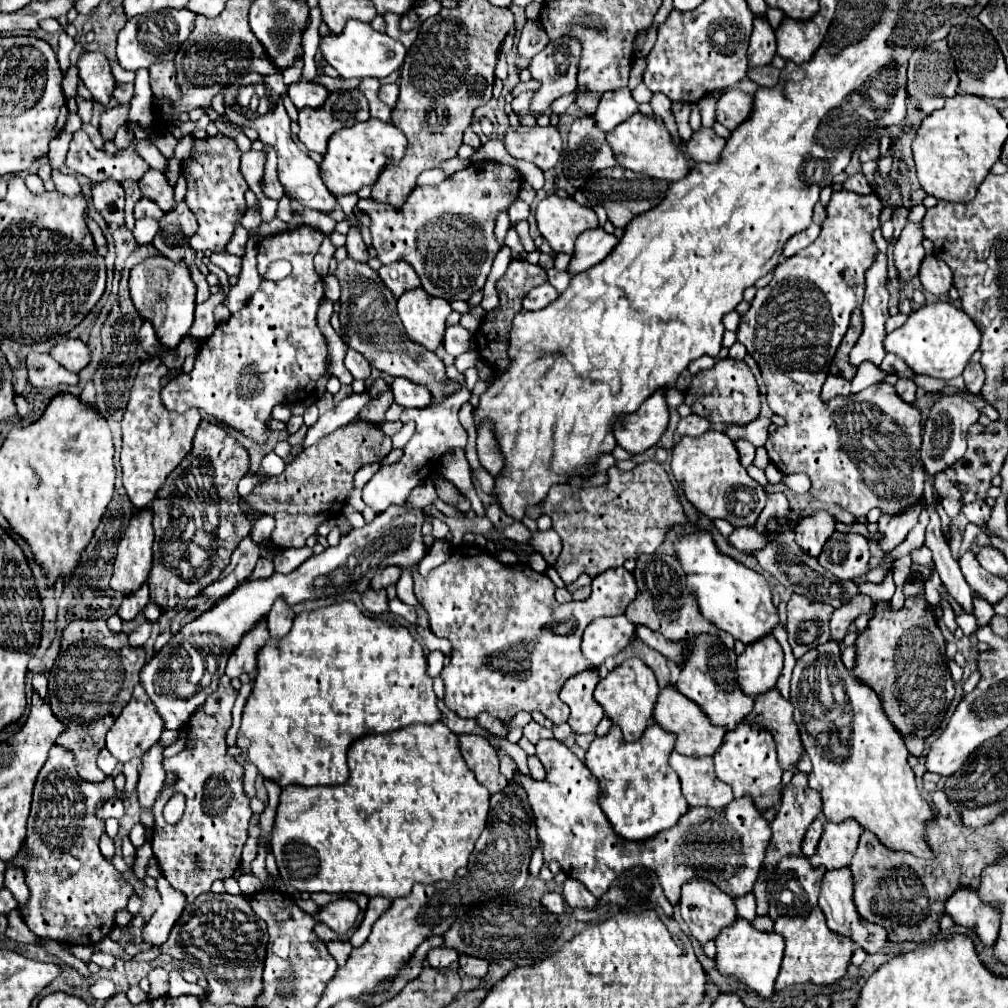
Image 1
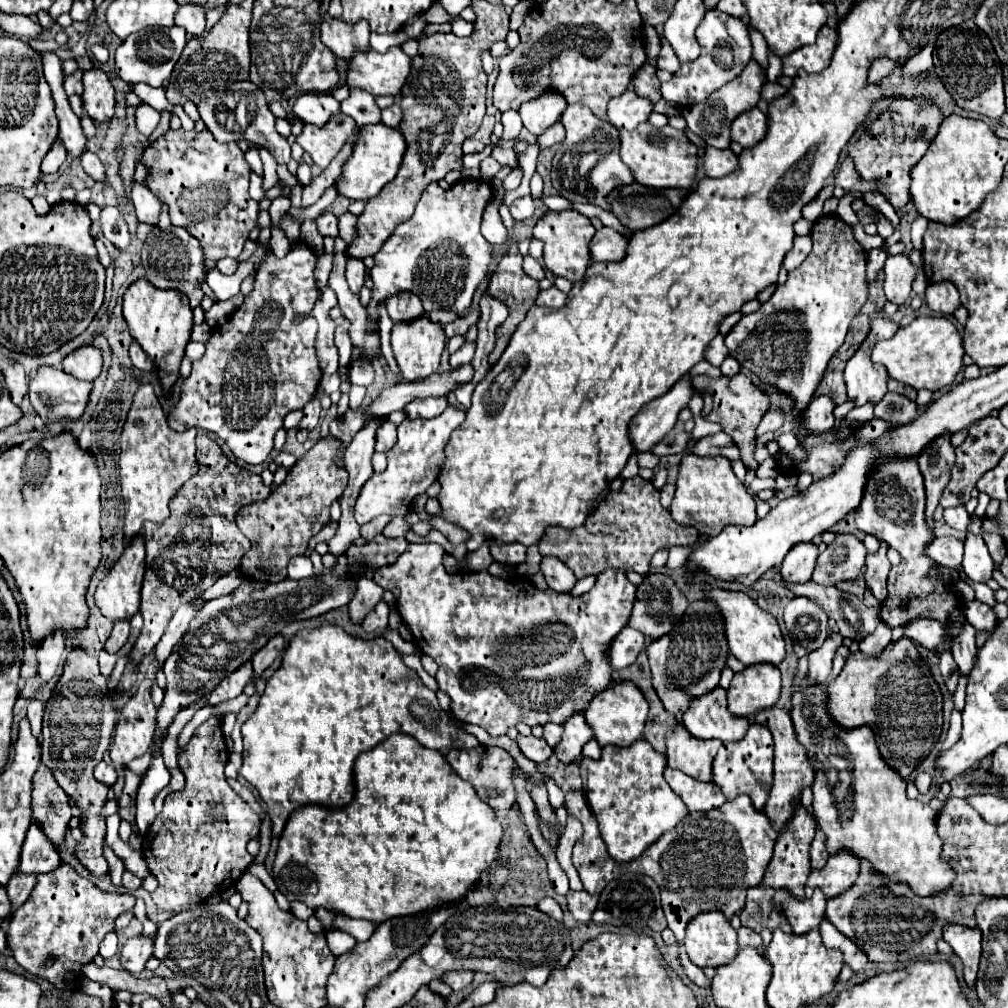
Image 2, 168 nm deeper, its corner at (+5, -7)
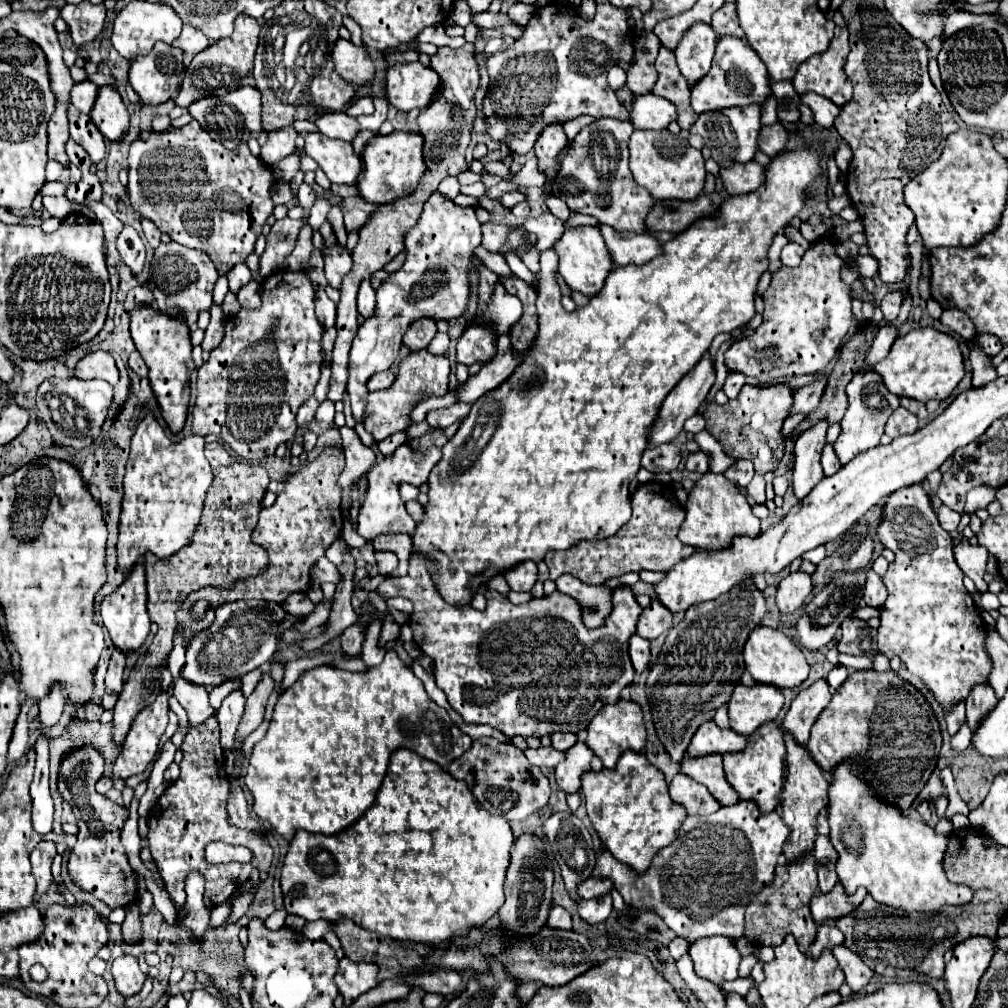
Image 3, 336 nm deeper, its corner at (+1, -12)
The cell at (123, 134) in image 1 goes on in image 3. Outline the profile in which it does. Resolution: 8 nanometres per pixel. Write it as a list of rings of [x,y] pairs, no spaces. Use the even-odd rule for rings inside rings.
[[[142,218],[142,230],[144,230],[144,234],[146,234],[146,240],[150,242],[150,246],[152,248],[158,248],[158,244],[160,244],[160,230],[158,230],[158,226],[152,222],[152,220],[148,220],[148,218]]]

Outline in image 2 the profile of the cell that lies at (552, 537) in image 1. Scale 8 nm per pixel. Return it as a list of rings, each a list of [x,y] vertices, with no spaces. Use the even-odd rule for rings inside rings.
[[[544,557],[542,559],[542,573],[546,577],[546,583],[554,591],[570,591],[576,583],[574,573],[556,557]]]

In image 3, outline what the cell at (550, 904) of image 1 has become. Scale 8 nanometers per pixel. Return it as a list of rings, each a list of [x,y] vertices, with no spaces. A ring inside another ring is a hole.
[[[552,906],[550,916],[548,916],[548,926],[552,926],[552,928],[562,928],[562,930],[570,930],[570,928],[572,928],[570,914],[568,914],[562,906]]]

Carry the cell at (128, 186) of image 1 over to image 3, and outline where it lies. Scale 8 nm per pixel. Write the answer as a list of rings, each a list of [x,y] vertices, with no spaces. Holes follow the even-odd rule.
[[[240,14],[234,22],[234,32],[228,38],[216,40],[210,48],[202,50],[196,54],[190,62],[190,66],[184,72],[182,88],[176,98],[176,106],[190,106],[192,102],[208,96],[224,96],[226,92],[232,92],[240,86],[254,86],[252,74],[252,62],[254,62],[254,52],[258,46],[258,34],[260,34],[260,24],[246,16]]]

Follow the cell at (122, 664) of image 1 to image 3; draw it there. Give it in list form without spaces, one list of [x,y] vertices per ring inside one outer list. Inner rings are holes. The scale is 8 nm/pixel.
[[[92,744],[74,748],[62,756],[58,770],[58,792],[72,806],[78,820],[78,842],[72,848],[68,859],[68,872],[72,882],[96,898],[106,902],[110,908],[126,906],[136,900],[136,876],[128,864],[126,852],[120,844],[120,830],[128,818],[126,810],[106,796],[94,790],[96,780],[104,772],[104,756]]]

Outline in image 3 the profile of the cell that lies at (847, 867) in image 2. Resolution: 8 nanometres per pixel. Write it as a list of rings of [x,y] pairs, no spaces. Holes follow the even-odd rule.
[[[838,882],[830,892],[816,892],[812,902],[810,902],[810,910],[812,916],[818,924],[822,924],[822,920],[828,918],[838,918],[844,916],[846,912],[852,912],[864,898],[866,892],[854,892],[854,894],[846,894],[844,886]]]

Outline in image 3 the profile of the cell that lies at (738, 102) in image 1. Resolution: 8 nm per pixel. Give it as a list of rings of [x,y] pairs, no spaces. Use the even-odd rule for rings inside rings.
[[[772,124],[772,126],[762,126],[760,136],[758,136],[758,148],[766,154],[766,156],[774,156],[780,150],[784,150],[786,144],[786,130],[782,124]]]

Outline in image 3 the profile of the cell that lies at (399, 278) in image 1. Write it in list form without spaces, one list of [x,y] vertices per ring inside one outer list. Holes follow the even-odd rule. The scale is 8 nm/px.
[[[420,318],[410,324],[410,328],[406,330],[406,334],[402,338],[402,344],[408,350],[418,350],[418,348],[428,346],[430,340],[434,338],[434,334],[436,334],[436,322],[432,318]]]

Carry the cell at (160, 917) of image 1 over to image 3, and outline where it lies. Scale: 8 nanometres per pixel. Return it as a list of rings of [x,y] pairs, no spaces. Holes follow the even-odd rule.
[[[134,956],[116,958],[112,962],[112,976],[114,976],[116,988],[122,996],[138,994],[142,984],[146,982],[146,976],[138,966],[138,958],[134,958]]]

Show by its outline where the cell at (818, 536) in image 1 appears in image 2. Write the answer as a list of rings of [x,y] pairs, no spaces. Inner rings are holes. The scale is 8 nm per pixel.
[[[798,543],[790,555],[780,565],[780,575],[784,583],[806,583],[812,577],[814,563],[818,557],[818,547],[812,543]]]

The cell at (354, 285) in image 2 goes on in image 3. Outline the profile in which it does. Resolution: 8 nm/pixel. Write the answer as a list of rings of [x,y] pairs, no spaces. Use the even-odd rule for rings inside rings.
[[[362,280],[360,284],[360,290],[358,290],[358,312],[368,318],[374,314],[374,304],[376,304],[376,298],[374,298],[374,288],[370,286],[370,280]]]

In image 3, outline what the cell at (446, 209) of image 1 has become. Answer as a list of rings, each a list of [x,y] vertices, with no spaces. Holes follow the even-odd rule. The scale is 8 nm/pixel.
[[[438,190],[432,192],[432,196],[426,200],[424,210],[416,222],[416,226],[406,232],[404,236],[404,252],[406,260],[400,270],[392,272],[376,290],[376,310],[374,316],[366,318],[364,324],[358,328],[352,350],[350,350],[350,378],[348,378],[348,394],[352,404],[352,414],[356,420],[362,420],[364,406],[366,406],[366,380],[382,370],[388,370],[400,352],[402,336],[406,332],[406,326],[410,326],[414,320],[430,316],[434,320],[454,320],[460,318],[470,302],[470,272],[474,268],[474,250],[482,244],[482,232],[480,222],[476,216],[476,210],[472,206],[456,206],[452,200],[442,196]]]

